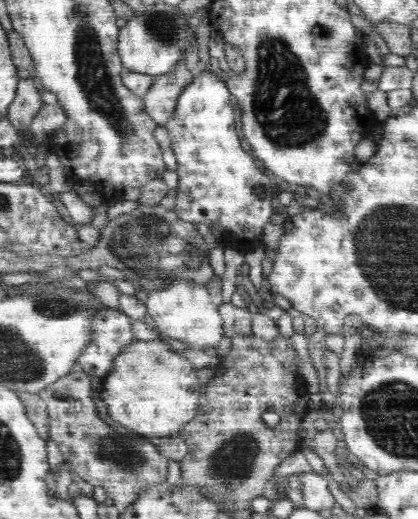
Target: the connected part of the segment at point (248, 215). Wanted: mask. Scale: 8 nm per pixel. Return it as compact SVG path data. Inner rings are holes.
M197 71L197 74L186 84L177 100L173 116L167 122L167 130L171 137L173 152L176 156L177 173L179 182L176 188L174 211L181 220L189 221L197 226L199 233L204 239L213 238L209 226L221 226L225 236L235 236L235 246L241 251L249 252L263 246L261 232L263 226L270 222L273 214L271 207L271 191L269 190L272 176L265 175L255 164L251 154L241 147L241 140L235 127L233 104L231 94L227 89L226 82L221 81L212 72ZM267 187L268 190L262 198L257 197L255 188Z

